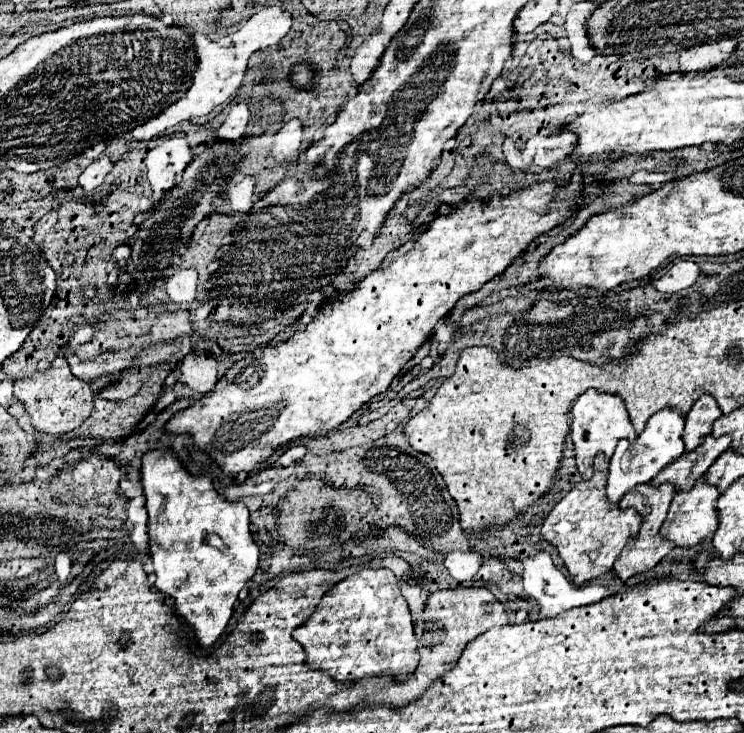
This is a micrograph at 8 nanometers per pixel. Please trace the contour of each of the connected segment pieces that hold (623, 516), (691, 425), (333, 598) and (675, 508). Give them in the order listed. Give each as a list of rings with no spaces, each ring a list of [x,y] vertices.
[[[599,453],[593,465],[595,473],[589,481],[577,483],[549,513],[541,527],[541,537],[557,547],[565,567],[575,585],[583,585],[591,579],[597,579],[611,571],[613,563],[621,555],[623,547],[631,537],[637,535],[641,517],[635,509],[619,509],[607,499],[605,485],[609,473],[609,459]]]
[[[705,393],[701,395],[691,411],[687,413],[687,423],[685,423],[685,431],[683,431],[683,441],[685,441],[685,451],[691,451],[695,449],[703,437],[707,437],[711,433],[711,427],[713,427],[713,421],[719,419],[723,413],[715,401],[713,395]]]
[[[361,569],[359,573],[333,585],[319,601],[315,615],[293,631],[293,639],[303,645],[307,665],[327,671],[335,681],[359,681],[363,677],[383,673],[393,673],[397,681],[403,681],[415,671],[419,661],[411,613],[395,575],[389,569]]]
[[[705,477],[697,479],[689,491],[675,493],[665,525],[661,527],[661,533],[665,535],[665,539],[675,541],[677,547],[693,547],[693,545],[699,545],[707,535],[713,535],[719,523],[717,521],[717,499],[719,499],[719,491],[711,487]]]

